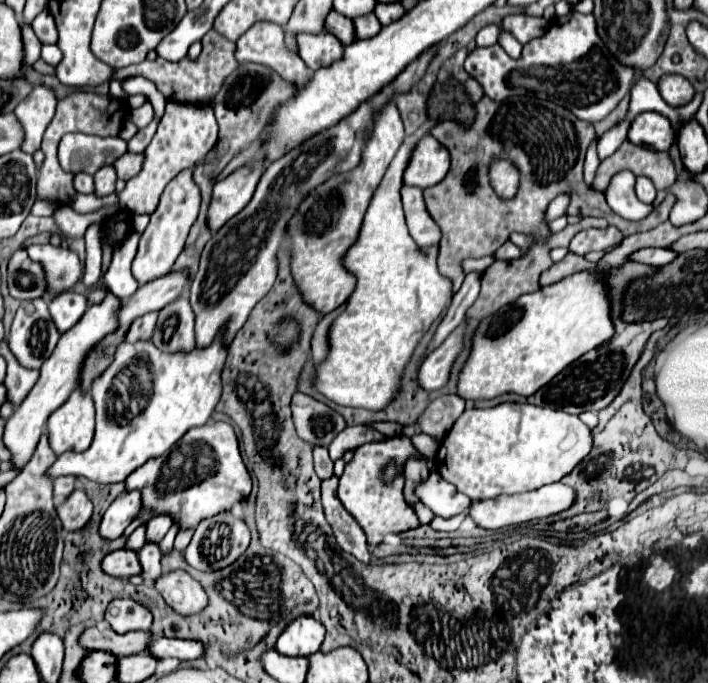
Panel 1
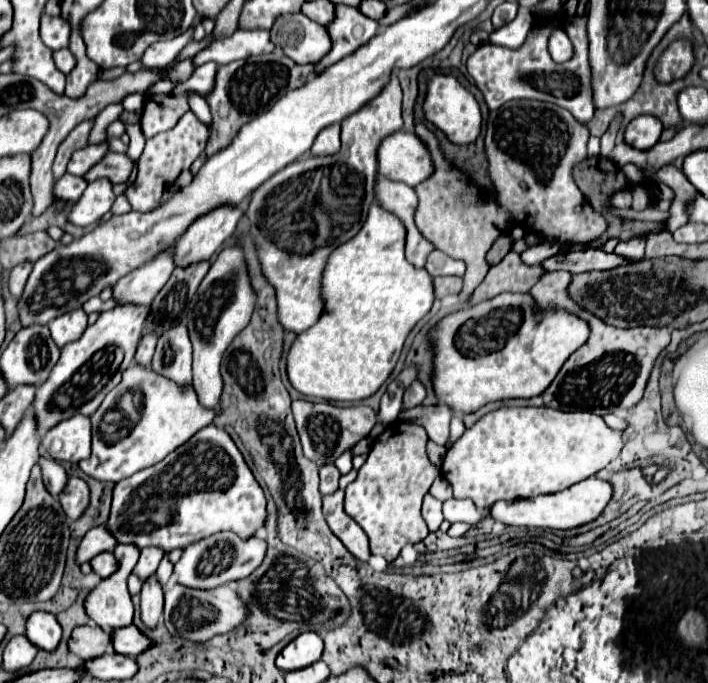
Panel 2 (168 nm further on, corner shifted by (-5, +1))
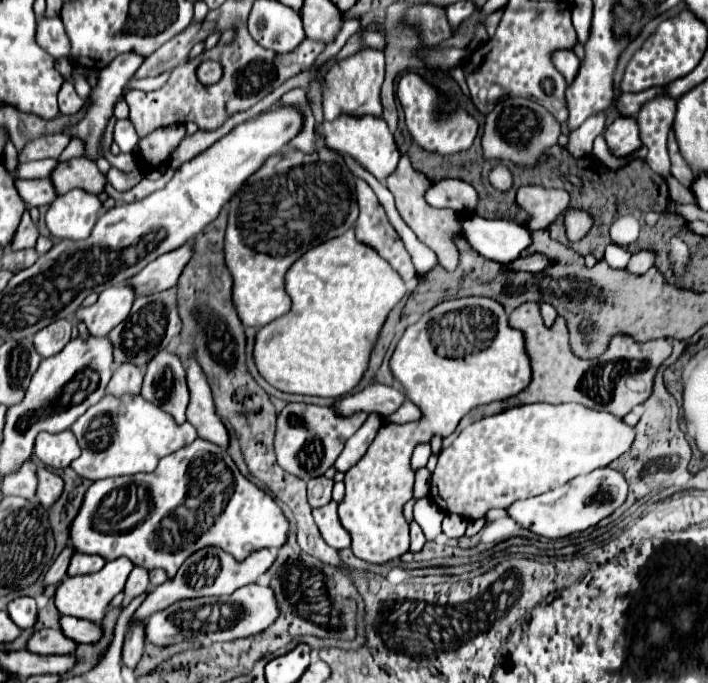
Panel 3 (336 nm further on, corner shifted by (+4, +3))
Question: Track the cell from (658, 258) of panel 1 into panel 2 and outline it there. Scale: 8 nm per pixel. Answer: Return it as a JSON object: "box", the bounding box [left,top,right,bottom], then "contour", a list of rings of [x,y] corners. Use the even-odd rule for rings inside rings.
{"box":[542,249,630,273],"contour":[[[586,249],[586,251],[566,251],[546,259],[542,265],[546,271],[564,269],[570,273],[584,273],[584,271],[604,271],[614,269],[620,265],[630,265],[628,257],[620,257],[616,253],[606,253],[604,249]]]}

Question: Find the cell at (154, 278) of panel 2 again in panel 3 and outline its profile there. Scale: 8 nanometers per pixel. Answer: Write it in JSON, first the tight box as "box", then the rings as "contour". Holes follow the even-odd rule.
{"box":[75,283,135,337],"contour":[[[125,283],[109,287],[99,295],[99,299],[93,305],[81,307],[75,313],[75,321],[83,321],[91,335],[105,337],[115,325],[127,319],[133,299],[135,299],[133,289],[127,287]]]}

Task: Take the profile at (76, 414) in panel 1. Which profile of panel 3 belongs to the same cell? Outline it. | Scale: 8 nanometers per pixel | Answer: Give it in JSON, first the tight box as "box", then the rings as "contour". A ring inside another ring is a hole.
{"box":[35,429,81,469],"contour":[[[67,429],[61,433],[39,433],[35,441],[35,455],[47,467],[63,469],[69,467],[81,455],[81,449],[75,441],[75,435]]]}

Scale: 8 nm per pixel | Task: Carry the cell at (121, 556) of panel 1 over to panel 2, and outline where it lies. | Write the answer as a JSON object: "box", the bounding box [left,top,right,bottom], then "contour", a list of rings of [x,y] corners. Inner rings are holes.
{"box":[92,553,116,577],"contour":[[[100,553],[96,555],[92,561],[92,569],[94,573],[98,573],[100,577],[110,577],[114,571],[116,571],[116,557],[112,553]]]}

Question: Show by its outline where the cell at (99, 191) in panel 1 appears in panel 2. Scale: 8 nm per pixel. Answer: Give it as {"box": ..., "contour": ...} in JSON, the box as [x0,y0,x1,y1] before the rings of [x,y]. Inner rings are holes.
{"box":[70,179,116,227],"contour":[[[96,179],[96,181],[88,183],[82,197],[72,207],[70,221],[80,227],[100,221],[100,217],[110,211],[114,199],[116,199],[116,195],[114,195],[112,183],[108,179]]]}

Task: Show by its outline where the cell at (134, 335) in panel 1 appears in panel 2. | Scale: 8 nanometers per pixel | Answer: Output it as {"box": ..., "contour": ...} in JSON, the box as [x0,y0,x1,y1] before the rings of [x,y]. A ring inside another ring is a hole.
{"box":[136,333,156,363],"contour":[[[144,333],[142,339],[140,339],[140,345],[138,345],[138,351],[136,351],[136,363],[150,363],[152,361],[152,355],[154,355],[154,349],[156,349],[156,333]]]}

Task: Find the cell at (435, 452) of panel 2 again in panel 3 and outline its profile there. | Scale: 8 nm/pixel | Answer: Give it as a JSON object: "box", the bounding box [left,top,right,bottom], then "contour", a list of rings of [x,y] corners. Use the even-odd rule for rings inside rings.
{"box":[413,469,431,499],"contour":[[[419,469],[415,475],[415,485],[413,485],[413,499],[421,499],[429,491],[429,477],[431,473],[427,469]]]}

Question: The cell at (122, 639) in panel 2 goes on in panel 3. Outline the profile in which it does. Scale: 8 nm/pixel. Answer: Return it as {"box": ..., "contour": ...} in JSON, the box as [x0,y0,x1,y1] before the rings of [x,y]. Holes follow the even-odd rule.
{"box":[59,617,101,643],"contour":[[[61,617],[59,627],[61,627],[63,635],[73,639],[75,643],[95,643],[101,637],[99,625],[95,625],[91,621],[75,619],[75,617]]]}

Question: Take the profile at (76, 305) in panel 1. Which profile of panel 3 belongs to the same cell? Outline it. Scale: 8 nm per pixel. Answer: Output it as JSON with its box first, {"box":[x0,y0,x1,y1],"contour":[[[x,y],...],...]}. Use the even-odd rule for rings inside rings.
{"box":[35,319,71,359],"contour":[[[61,319],[55,321],[51,325],[47,325],[45,329],[41,329],[35,337],[35,351],[41,355],[41,359],[45,357],[53,357],[59,351],[63,351],[63,347],[71,341],[71,321],[69,319]]]}

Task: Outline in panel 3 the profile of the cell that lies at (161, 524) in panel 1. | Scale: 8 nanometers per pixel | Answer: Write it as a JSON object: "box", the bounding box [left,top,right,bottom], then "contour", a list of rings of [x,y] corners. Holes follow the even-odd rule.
{"box":[125,567,149,599],"contour":[[[135,567],[127,579],[125,585],[125,597],[127,599],[135,599],[137,595],[141,595],[145,589],[149,587],[149,575],[143,567]]]}

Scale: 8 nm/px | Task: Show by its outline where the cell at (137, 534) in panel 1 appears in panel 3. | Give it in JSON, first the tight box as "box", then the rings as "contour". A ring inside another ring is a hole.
{"box":[55,559,133,623],"contour":[[[115,559],[105,563],[105,567],[99,573],[91,573],[91,575],[77,575],[77,577],[67,577],[59,583],[57,591],[55,591],[55,607],[59,609],[61,615],[71,615],[77,619],[87,619],[93,623],[99,623],[105,615],[105,607],[109,605],[109,601],[123,591],[127,575],[131,573],[133,563],[129,559]]]}

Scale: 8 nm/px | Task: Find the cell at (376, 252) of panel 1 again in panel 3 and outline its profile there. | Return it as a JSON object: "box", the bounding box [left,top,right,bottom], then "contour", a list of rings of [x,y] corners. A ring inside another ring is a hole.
{"box":[253,229,407,399],"contour":[[[349,229],[343,235],[313,247],[307,255],[301,255],[287,271],[285,291],[291,299],[291,311],[273,319],[267,327],[257,329],[253,345],[255,367],[259,375],[279,391],[337,399],[347,395],[361,381],[379,329],[393,305],[401,301],[407,287],[399,273],[371,251],[371,247],[359,243],[353,229]]]}

